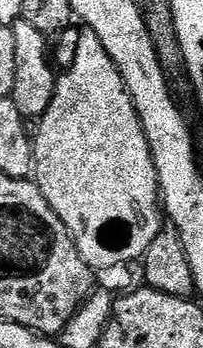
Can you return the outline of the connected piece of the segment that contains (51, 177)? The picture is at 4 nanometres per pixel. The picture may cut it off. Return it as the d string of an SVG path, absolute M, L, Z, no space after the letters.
M90 28L83 32L76 41L72 66L68 73L57 76L54 99L39 118L41 126L34 143L34 180L46 203L54 207L54 215L62 219L82 259L91 269L100 271L143 258L162 228L162 198L150 143L126 83L114 59L110 59L106 47L102 47L102 39Z

